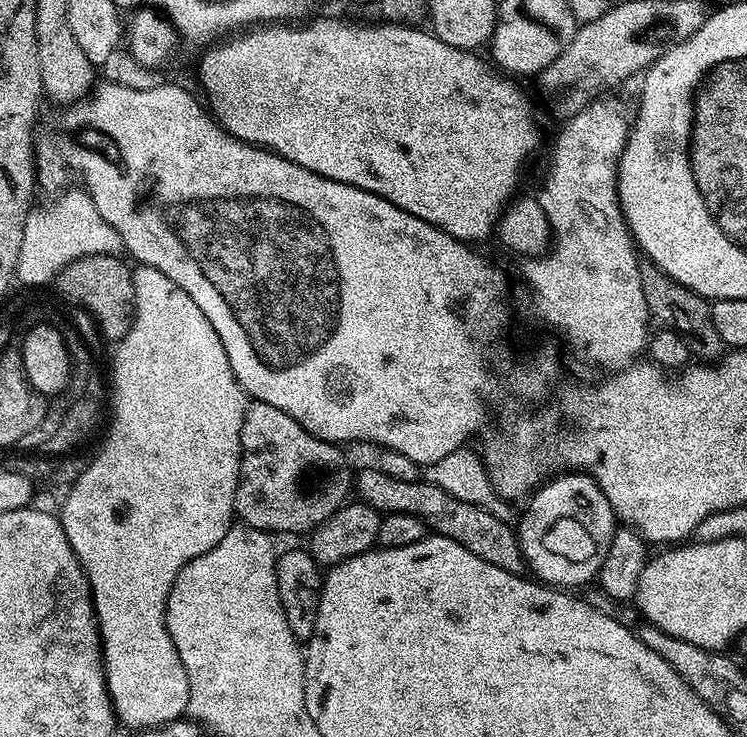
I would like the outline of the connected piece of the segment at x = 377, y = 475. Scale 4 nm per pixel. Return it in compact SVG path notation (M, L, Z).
M378 466L355 473L354 490L363 503L377 509L382 514L408 513L423 521L435 535L458 542L478 558L501 567L508 573L521 575L526 568L521 554L520 541L515 529L498 518L494 518L485 508L459 502L441 487L425 480L400 480L391 478Z

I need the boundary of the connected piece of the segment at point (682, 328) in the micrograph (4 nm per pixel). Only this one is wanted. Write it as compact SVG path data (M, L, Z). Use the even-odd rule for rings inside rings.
M644 262L640 265L642 274L642 294L646 294L646 306L653 321L661 320L663 327L671 328L684 337L686 346L692 351L693 357L704 362L715 362L725 355L726 346L722 338L718 338L718 330L714 327L712 317L712 304L704 297L674 282L665 274L661 268L657 268L651 262Z

